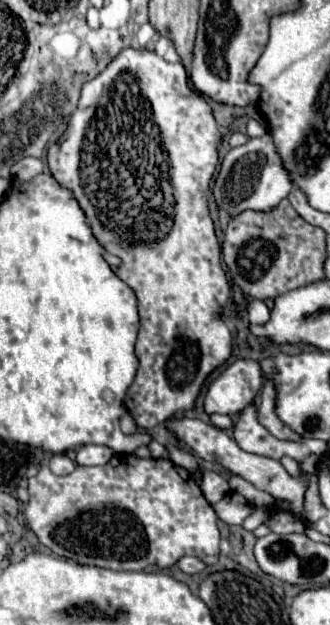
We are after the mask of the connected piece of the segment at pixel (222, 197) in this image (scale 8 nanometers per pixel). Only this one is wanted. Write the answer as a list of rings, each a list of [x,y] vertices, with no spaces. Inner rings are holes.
[[[267,133],[263,137],[249,139],[245,145],[235,147],[225,155],[219,177],[215,181],[213,195],[217,205],[225,209],[229,217],[233,217],[243,209],[273,209],[283,197],[287,197],[291,187],[291,177],[287,177],[287,169],[283,169],[283,159],[275,149],[275,141],[271,141],[271,133]]]

